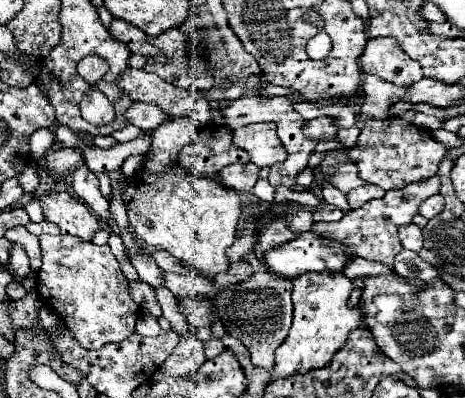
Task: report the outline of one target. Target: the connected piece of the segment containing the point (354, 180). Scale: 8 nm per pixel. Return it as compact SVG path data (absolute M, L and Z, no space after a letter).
M345 151L327 153L321 167L315 171L315 177L319 179L319 183L323 183L325 175L333 183L333 187L341 189L343 193L349 193L351 189L365 185L365 181L359 179L359 175L357 175L355 163L349 163L349 159L345 159Z

